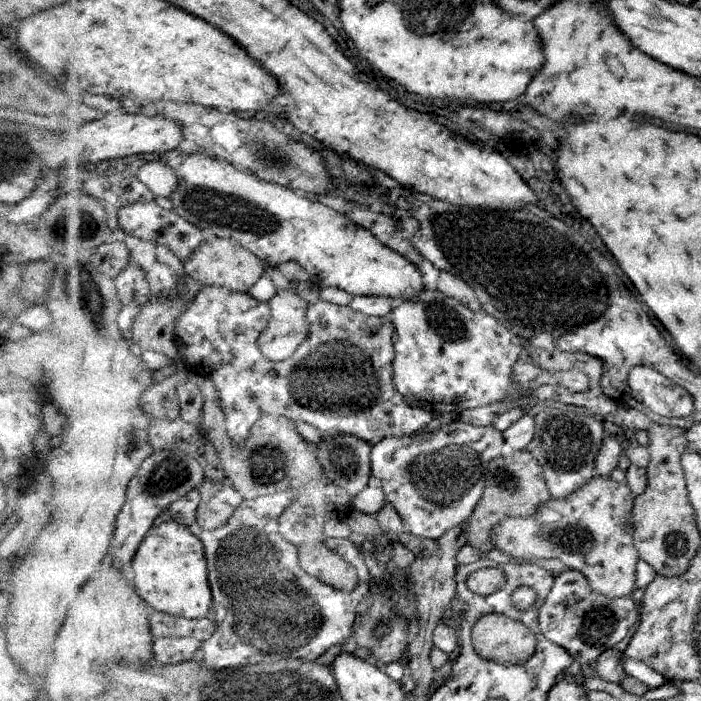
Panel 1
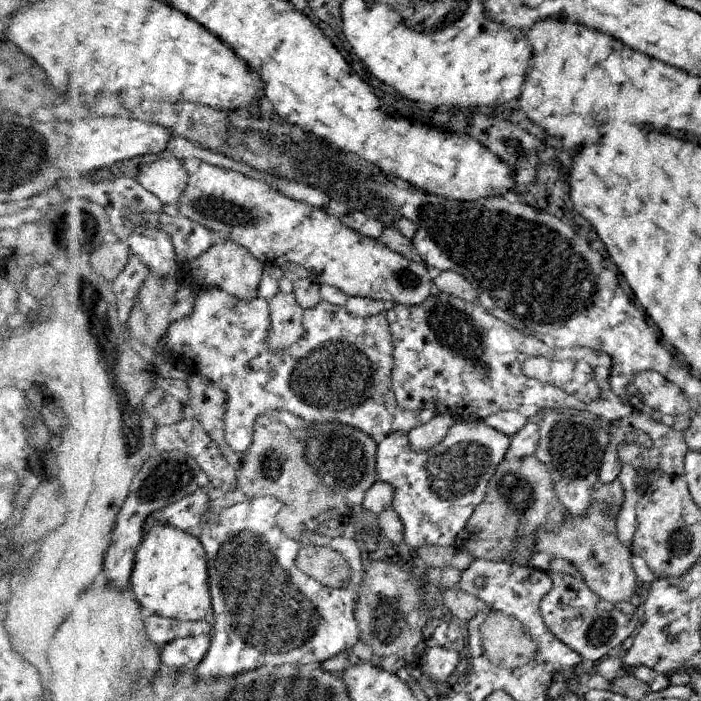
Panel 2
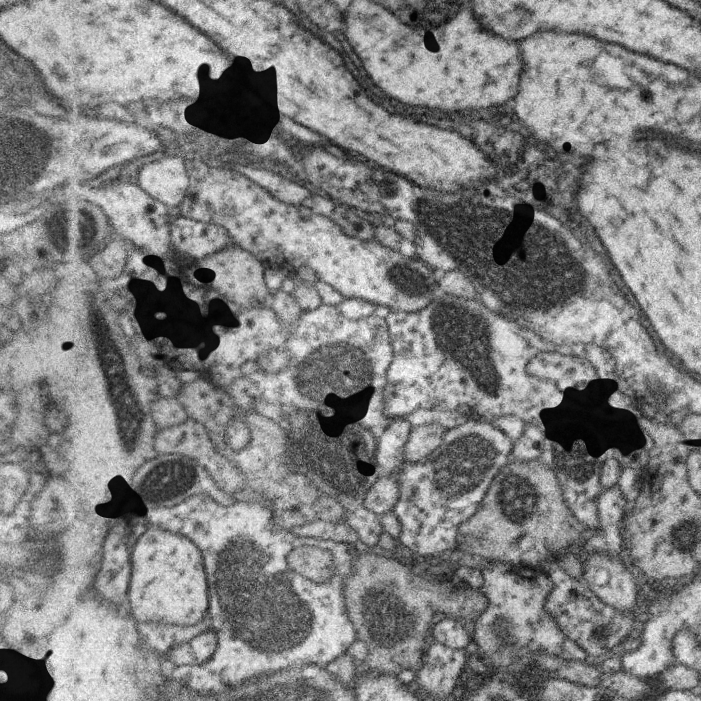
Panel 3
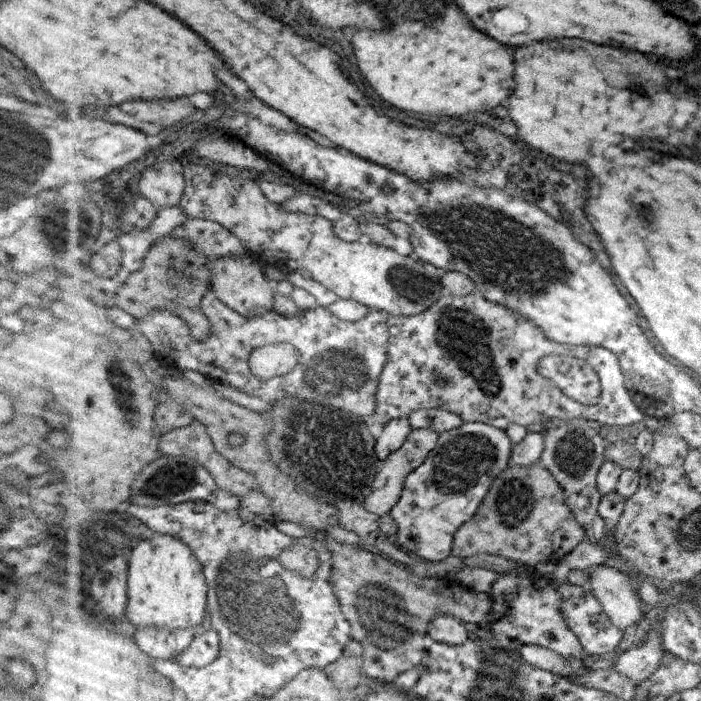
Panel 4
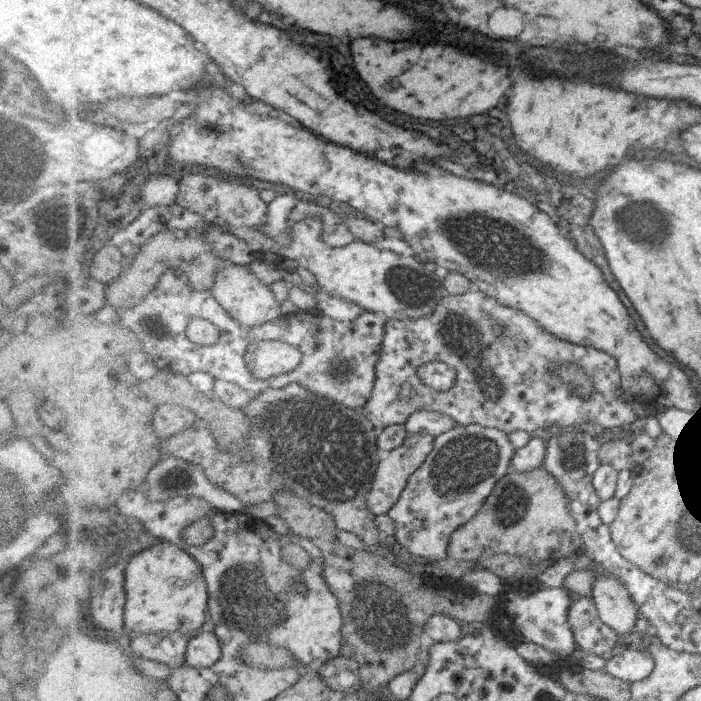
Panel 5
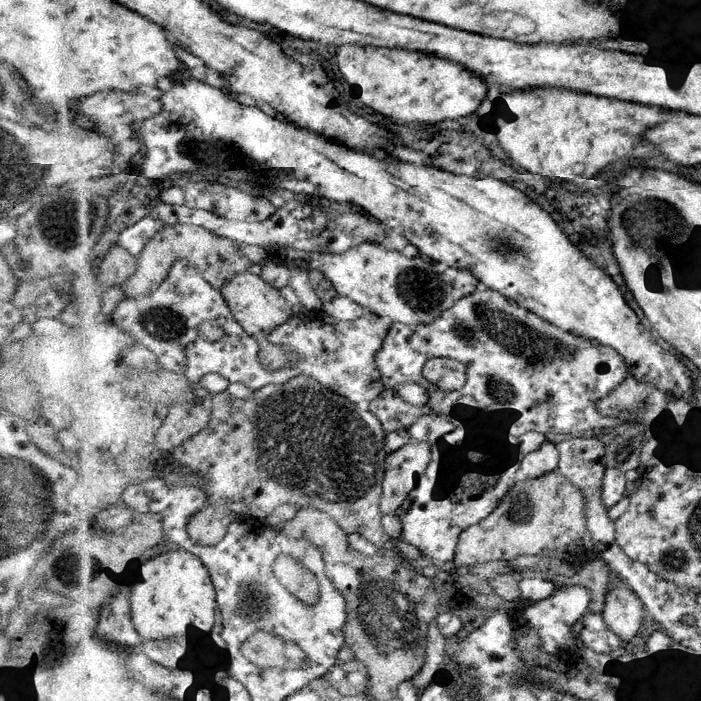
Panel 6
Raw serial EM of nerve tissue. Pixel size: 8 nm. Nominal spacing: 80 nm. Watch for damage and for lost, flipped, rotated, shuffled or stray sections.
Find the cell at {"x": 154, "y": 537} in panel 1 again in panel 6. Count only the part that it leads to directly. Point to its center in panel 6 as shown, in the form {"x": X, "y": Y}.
{"x": 174, "y": 596}

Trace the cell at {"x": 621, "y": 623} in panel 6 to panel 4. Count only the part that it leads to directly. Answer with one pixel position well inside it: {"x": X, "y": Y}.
{"x": 613, "y": 589}

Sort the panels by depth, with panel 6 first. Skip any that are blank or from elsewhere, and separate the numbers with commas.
6, 5, 4, 3, 2, 1

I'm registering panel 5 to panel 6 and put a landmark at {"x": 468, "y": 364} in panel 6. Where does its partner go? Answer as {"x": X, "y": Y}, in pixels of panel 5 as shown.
{"x": 457, "y": 364}

